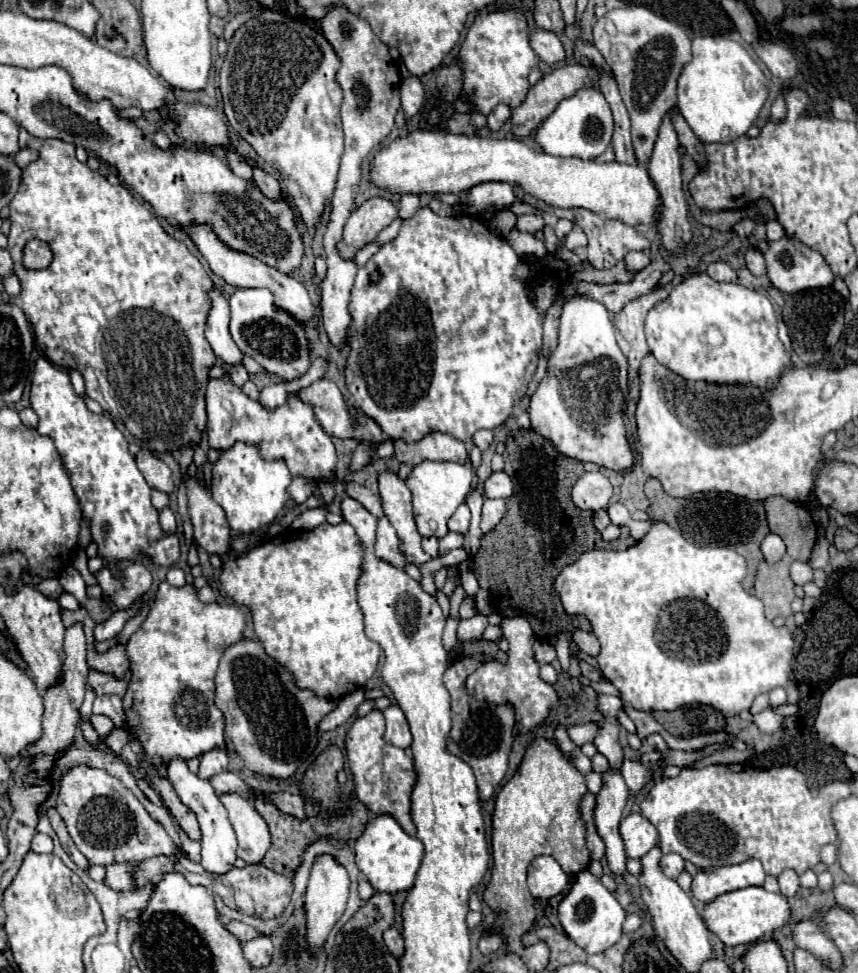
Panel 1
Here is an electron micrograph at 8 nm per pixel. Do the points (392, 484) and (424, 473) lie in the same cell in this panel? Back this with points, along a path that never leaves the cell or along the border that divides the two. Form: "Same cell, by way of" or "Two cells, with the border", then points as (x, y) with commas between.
Two cells, with the border (405, 480), (408, 489), (410, 489), (410, 491), (412, 492), (414, 519), (418, 531), (423, 535), (423, 537)

